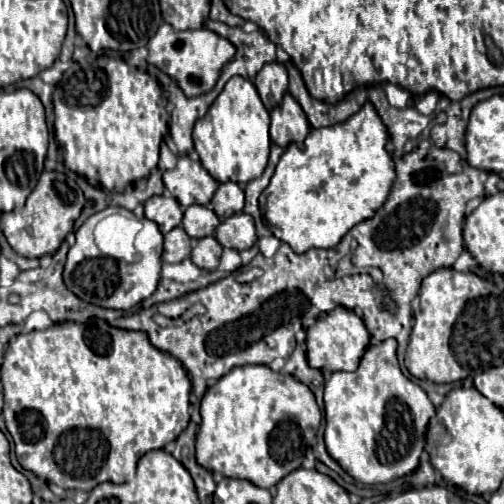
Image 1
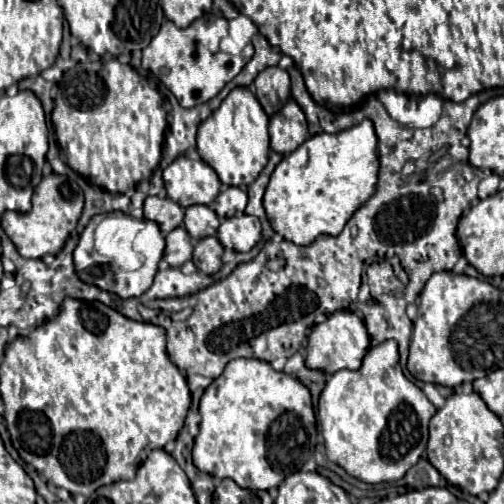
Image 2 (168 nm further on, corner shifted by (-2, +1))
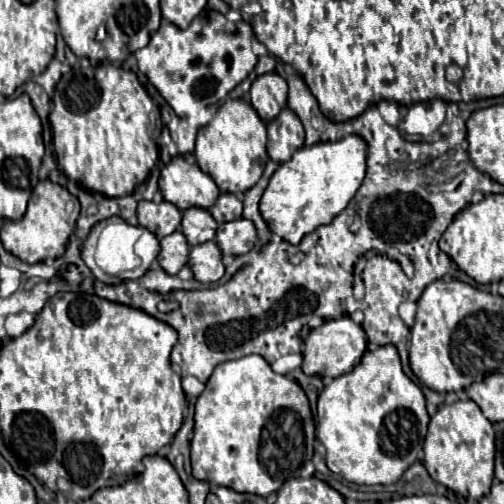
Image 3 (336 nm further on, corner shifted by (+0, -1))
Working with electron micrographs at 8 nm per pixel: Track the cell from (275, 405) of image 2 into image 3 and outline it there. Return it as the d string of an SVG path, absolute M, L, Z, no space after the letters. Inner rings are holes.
M244 356L240 360L228 360L224 364L218 364L210 376L210 380L206 382L206 388L204 392L198 396L198 402L196 402L196 416L194 416L194 436L192 436L192 452L190 452L190 460L192 460L192 476L196 476L198 480L204 480L204 482L216 482L218 486L226 486L226 488L232 488L236 492L248 492L248 494L258 494L258 496L268 496L276 490L280 490L280 486L296 476L298 468L310 458L312 454L312 444L314 444L314 418L312 418L312 412L310 412L310 404L308 404L308 398L304 394L304 390L298 386L296 380L292 378L286 378L282 374L276 374L270 364L262 358L262 356Z

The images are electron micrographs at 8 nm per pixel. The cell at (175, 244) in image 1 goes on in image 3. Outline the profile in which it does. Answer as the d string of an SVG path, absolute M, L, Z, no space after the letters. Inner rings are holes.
M180 230L172 232L172 236L164 236L160 240L160 254L158 262L168 274L178 274L188 262L190 246Z

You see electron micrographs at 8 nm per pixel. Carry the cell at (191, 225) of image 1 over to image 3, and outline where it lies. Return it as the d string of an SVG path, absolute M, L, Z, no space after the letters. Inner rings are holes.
M188 208L182 214L182 226L180 228L182 228L182 234L186 236L188 244L196 246L196 244L204 244L204 242L214 240L218 224L208 210Z

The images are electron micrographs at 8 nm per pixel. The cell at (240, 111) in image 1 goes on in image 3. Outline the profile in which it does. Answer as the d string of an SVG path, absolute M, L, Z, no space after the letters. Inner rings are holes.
M226 100L216 112L212 124L208 124L196 138L196 162L202 172L212 176L220 192L244 194L262 176L268 154L266 154L267 126L260 120L256 110L244 100Z

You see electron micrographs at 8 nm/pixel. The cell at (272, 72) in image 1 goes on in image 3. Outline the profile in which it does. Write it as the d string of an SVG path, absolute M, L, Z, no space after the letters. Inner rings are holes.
M276 72L262 74L252 82L250 88L252 106L264 122L274 120L282 108L286 108L288 98L288 84Z

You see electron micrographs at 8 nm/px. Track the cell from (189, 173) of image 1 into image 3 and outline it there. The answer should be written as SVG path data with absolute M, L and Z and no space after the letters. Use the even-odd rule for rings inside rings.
M174 156L162 168L158 184L164 200L174 204L180 212L192 206L210 208L216 202L216 196L220 196L214 180L182 156Z

